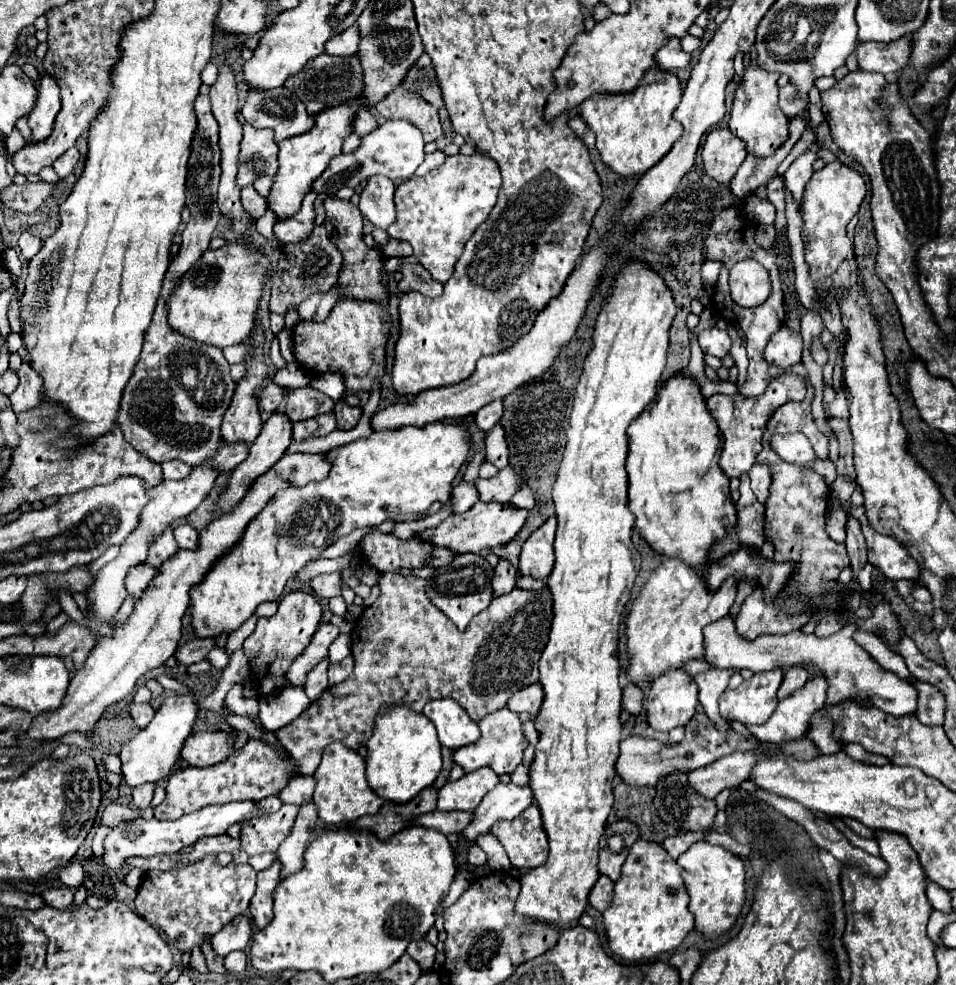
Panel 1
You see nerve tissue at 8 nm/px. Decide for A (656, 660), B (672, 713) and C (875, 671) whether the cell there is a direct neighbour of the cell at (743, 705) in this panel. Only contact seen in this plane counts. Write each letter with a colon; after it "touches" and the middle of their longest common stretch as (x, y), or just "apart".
A: apart
B: apart
C: touches (770, 669)

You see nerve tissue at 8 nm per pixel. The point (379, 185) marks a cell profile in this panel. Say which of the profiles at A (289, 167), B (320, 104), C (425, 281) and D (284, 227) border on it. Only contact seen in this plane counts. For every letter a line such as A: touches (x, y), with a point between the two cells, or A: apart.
A: apart
B: apart
C: apart
D: apart

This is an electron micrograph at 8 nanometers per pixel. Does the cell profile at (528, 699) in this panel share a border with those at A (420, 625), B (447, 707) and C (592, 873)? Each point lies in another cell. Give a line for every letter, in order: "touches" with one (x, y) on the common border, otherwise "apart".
A: touches (519, 690)
B: apart
C: touches (543, 697)

